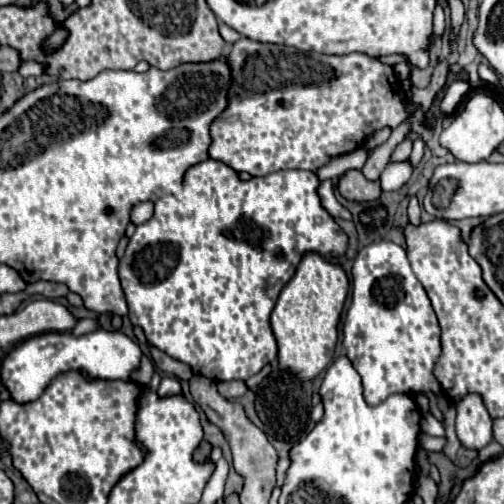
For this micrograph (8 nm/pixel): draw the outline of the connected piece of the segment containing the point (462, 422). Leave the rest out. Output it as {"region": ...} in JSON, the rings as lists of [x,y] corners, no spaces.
{"region":[[[467,395],[457,403],[457,437],[465,449],[481,451],[493,441],[493,421],[479,395]]]}

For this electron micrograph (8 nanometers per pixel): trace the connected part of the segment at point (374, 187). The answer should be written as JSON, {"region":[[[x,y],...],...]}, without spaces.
{"region":[[[353,169],[339,179],[339,193],[347,201],[373,203],[381,197],[381,187],[379,187],[379,181],[367,181],[361,171]]]}

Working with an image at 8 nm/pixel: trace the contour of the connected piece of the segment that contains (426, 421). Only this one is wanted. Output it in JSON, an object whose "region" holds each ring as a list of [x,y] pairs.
{"region":[[[423,413],[423,417],[421,417],[421,431],[435,437],[443,437],[443,433],[445,433],[443,425],[429,413]]]}

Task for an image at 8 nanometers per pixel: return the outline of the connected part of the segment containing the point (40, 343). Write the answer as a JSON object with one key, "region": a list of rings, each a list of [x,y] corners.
{"region":[[[95,331],[81,337],[63,333],[63,335],[33,335],[21,341],[13,351],[5,355],[1,361],[1,383],[11,393],[15,403],[31,403],[35,401],[47,385],[67,373],[67,371],[83,371],[91,379],[105,381],[129,381],[131,373],[139,369],[141,361],[139,345],[119,331]]]}

